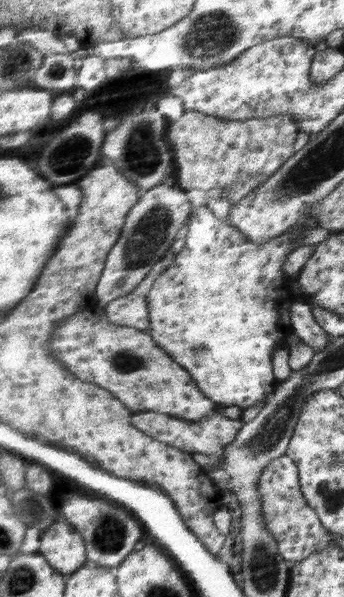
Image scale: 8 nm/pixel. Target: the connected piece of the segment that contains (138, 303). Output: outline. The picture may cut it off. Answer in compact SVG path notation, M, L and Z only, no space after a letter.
M147 277L135 293L129 292L126 296L111 301L104 307L106 316L117 325L133 327L141 331L149 329L149 315L147 297L153 285L153 277Z

